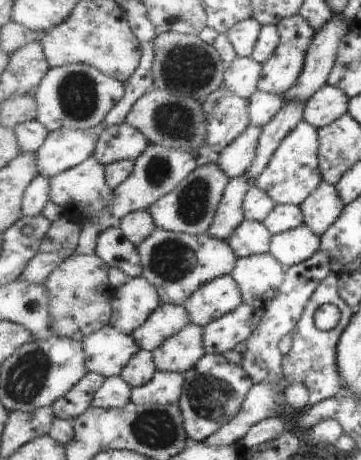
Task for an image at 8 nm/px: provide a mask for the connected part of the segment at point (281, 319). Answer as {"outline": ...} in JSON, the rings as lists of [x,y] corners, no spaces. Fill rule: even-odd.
{"outline":[[[321,248],[310,261],[294,266],[286,272],[287,280],[284,282],[279,296],[268,306],[261,324],[256,328],[255,334],[247,341],[247,350],[243,354],[244,359],[241,366],[244,366],[246,371],[251,374],[255,383],[262,383],[269,379],[279,381],[285,376],[285,358],[280,350],[280,342],[286,334],[290,334],[290,330],[296,329],[318,288],[329,275],[333,274],[331,257]]]}

